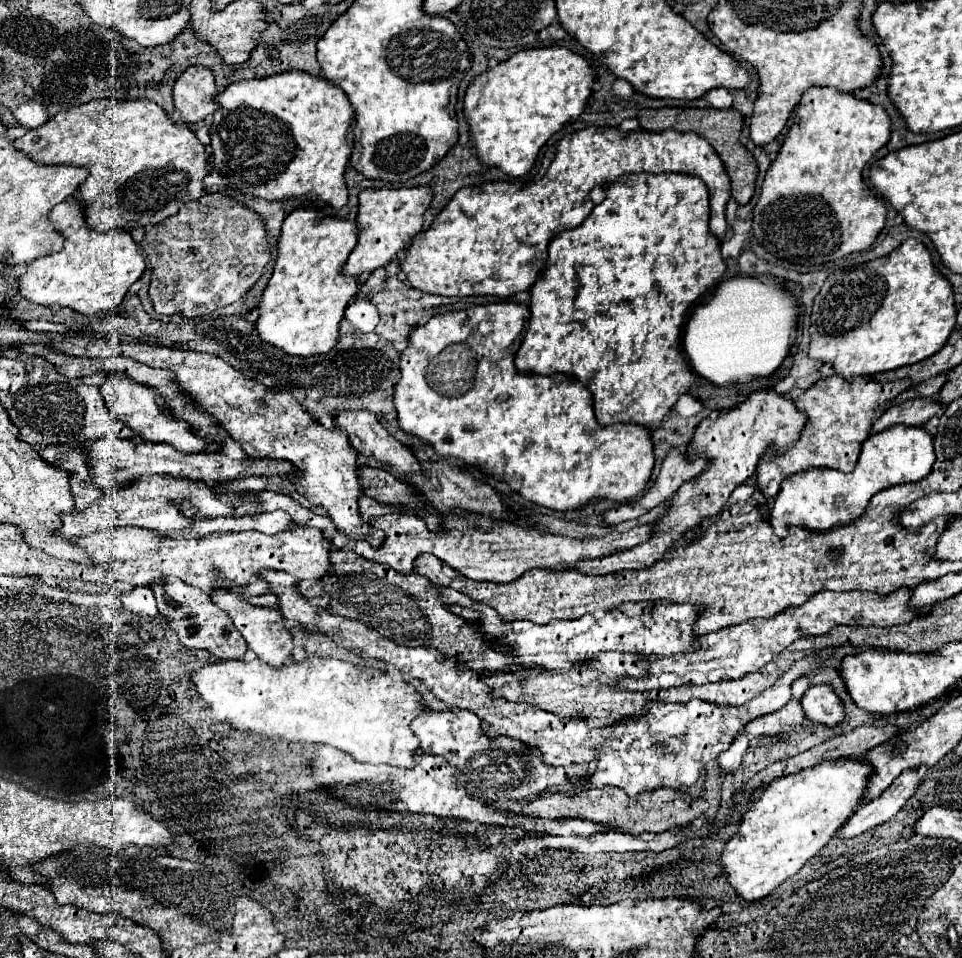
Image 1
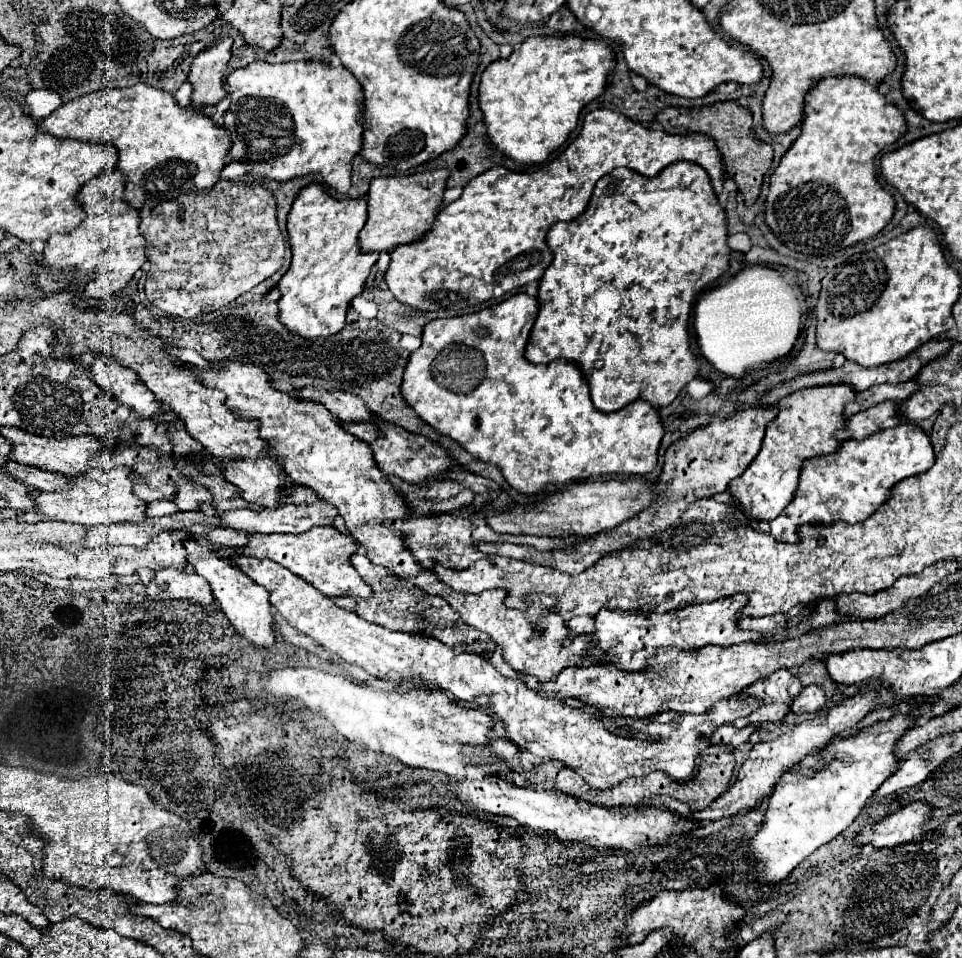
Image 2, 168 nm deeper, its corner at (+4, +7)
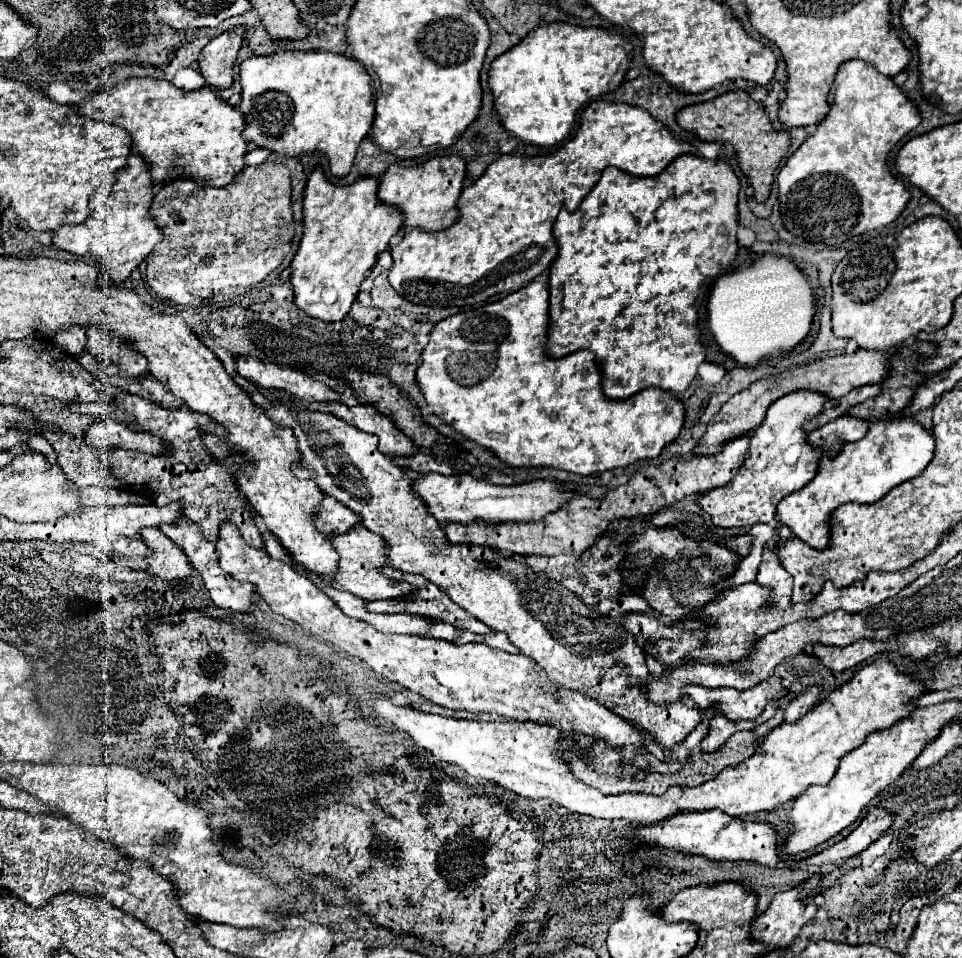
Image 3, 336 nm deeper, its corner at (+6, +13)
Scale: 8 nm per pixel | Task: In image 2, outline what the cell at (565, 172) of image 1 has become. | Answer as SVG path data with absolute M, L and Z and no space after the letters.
M596 109L584 117L584 125L578 137L556 159L538 167L536 171L532 173L508 171L498 165L468 181L462 195L436 215L432 229L422 239L398 245L390 253L392 261L384 279L398 301L422 311L440 311L440 309L458 311L470 305L478 305L492 297L502 297L504 293L510 293L542 277L544 269L552 261L552 251L546 245L548 229L558 221L572 221L578 215L582 215L582 211L590 201L592 189L600 177L604 177L616 167L628 167L636 173L642 173L644 177L654 177L674 161L690 161L704 167L706 173L710 175L716 195L720 197L726 169L720 151L716 149L716 143L710 141L708 135L704 133L668 135L664 131L648 129L616 111Z

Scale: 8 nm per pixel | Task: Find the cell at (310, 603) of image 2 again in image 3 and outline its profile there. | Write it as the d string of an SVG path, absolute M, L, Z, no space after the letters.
M224 521L220 525L216 551L220 555L220 567L228 571L234 579L250 581L252 585L256 585L258 595L268 603L274 613L296 621L310 633L340 647L346 655L366 661L376 673L380 673L388 681L400 683L406 689L434 701L436 705L448 709L464 709L470 713L498 713L506 719L510 717L520 721L538 719L540 723L554 725L556 729L560 729L560 733L570 733L572 729L582 731L586 735L592 733L594 737L600 737L610 747L614 747L622 755L622 761L632 761L636 755L642 753L650 769L656 773L680 771L690 751L700 745L700 741L708 733L708 721L712 719L714 709L706 709L704 721L690 733L684 743L676 745L668 753L668 761L660 763L646 751L642 734L630 723L622 721L616 713L608 711L604 705L578 691L566 688L559 687L552 694L542 690L540 684L552 684L551 680L540 666L524 655L510 655L478 643L454 645L444 639L380 633L372 625L344 615L328 595L324 595L308 577L300 575L290 565L272 559L264 549L248 547L238 527L230 521Z

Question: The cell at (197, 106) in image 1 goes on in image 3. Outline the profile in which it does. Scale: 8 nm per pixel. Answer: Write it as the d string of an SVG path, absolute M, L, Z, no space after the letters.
M234 27L232 31L222 33L220 37L212 39L200 59L200 71L210 87L228 89L234 81L234 61L242 47L244 27Z

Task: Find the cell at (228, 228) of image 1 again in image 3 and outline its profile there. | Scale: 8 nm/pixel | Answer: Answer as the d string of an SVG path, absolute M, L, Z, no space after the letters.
M266 161L258 167L246 167L226 187L204 187L196 195L176 197L152 203L152 215L164 229L164 241L158 243L146 259L146 275L152 291L172 303L198 307L200 303L220 303L230 295L258 285L272 273L292 249L296 223L292 219L290 171L278 161Z

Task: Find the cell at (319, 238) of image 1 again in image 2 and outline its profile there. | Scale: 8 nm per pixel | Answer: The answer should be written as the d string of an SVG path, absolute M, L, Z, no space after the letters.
M318 183L304 187L286 221L292 263L278 281L278 319L290 333L304 339L330 337L344 327L346 311L356 295L362 293L370 267L378 253L362 253L358 247L358 233L368 219L364 199L336 201Z

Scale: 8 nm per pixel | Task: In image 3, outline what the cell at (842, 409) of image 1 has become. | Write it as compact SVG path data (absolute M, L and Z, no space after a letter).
M794 391L788 393L784 397L780 397L776 403L770 405L766 419L762 421L762 425L752 433L750 439L750 447L748 453L744 455L744 463L738 467L738 473L734 475L734 479L722 487L714 487L706 493L702 493L698 497L698 505L712 517L714 527L742 527L742 529L750 529L756 523L770 523L774 521L776 515L776 505L780 503L780 499L784 499L786 495L802 489L804 485L808 485L808 481L812 481L812 477L816 475L818 469L818 461L820 461L820 453L814 451L808 443L806 443L806 435L802 431L804 423L818 415L822 411L826 397L814 391Z

